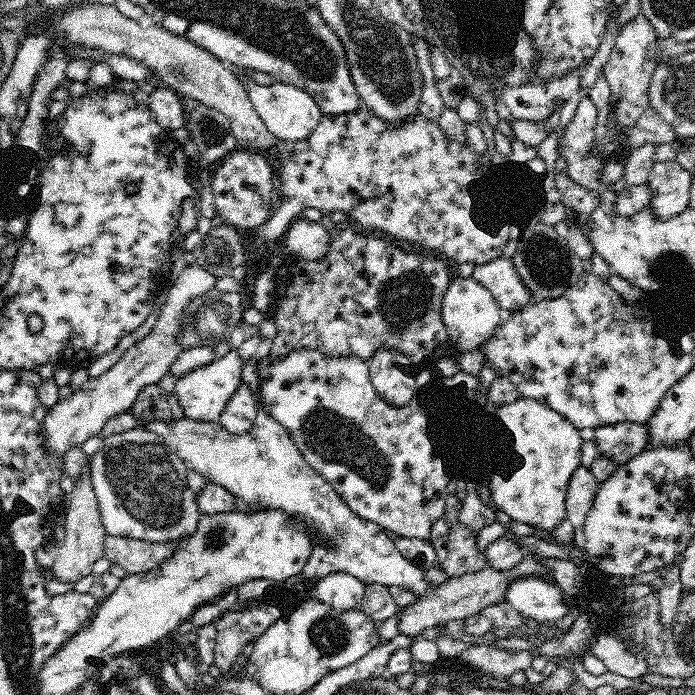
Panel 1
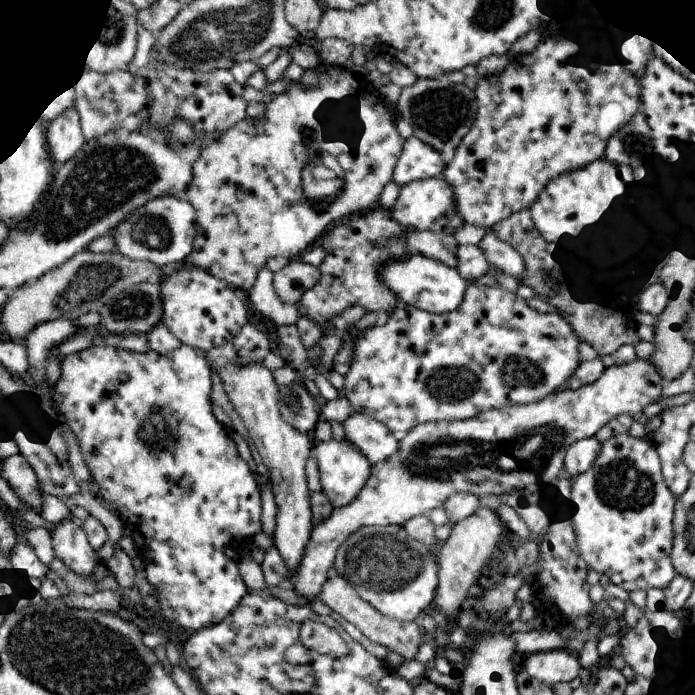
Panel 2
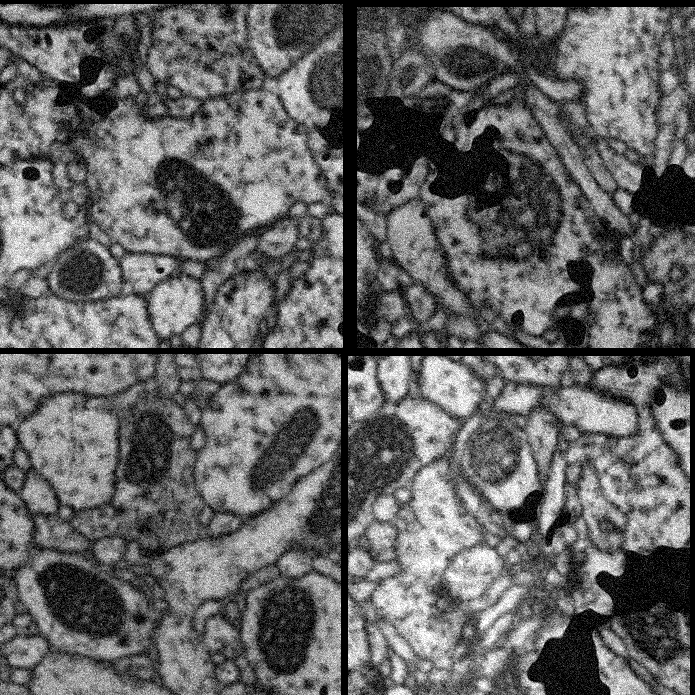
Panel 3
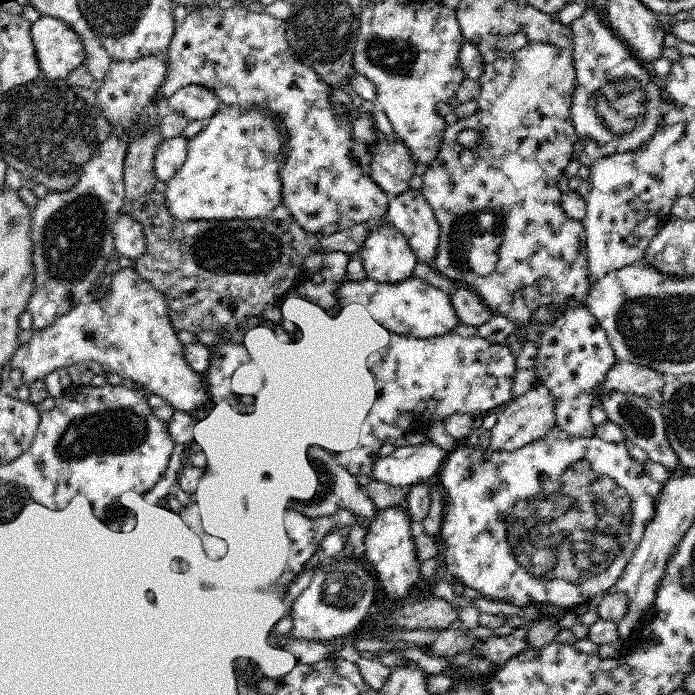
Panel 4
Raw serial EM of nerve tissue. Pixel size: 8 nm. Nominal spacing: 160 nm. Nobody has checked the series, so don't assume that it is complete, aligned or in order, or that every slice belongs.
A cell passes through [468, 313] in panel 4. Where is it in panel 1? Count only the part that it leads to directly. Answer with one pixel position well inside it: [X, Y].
[306, 239]

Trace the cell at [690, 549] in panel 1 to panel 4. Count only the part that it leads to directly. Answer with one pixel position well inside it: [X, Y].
[58, 51]

